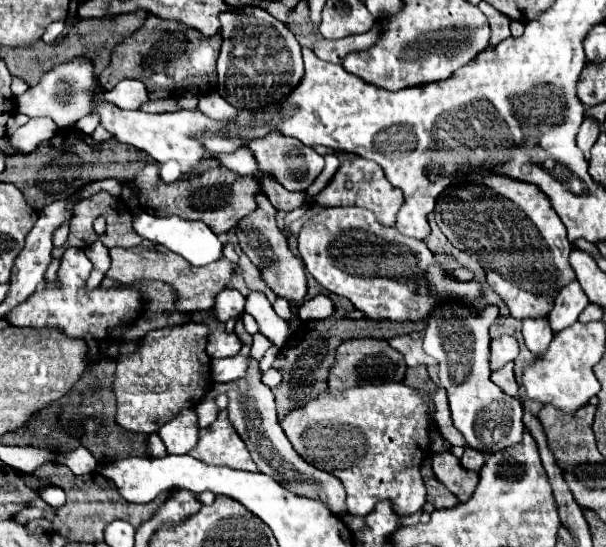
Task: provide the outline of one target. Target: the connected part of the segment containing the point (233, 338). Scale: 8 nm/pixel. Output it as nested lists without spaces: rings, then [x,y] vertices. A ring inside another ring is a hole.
[[[214,329],[208,337],[208,355],[210,357],[232,357],[242,349],[242,341],[236,333],[228,333],[226,329]]]

